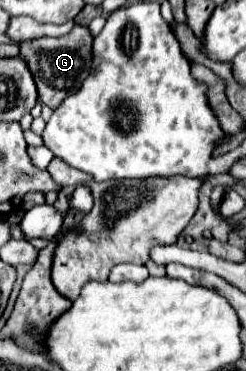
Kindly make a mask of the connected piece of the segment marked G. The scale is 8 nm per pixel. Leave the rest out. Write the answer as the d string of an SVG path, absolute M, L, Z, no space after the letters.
M76 24L68 34L60 38L38 38L34 42L26 42L20 48L20 54L28 62L28 68L38 86L38 98L48 108L56 110L62 100L80 90L80 84L88 78L92 70L92 40L94 38L90 30L86 26Z

